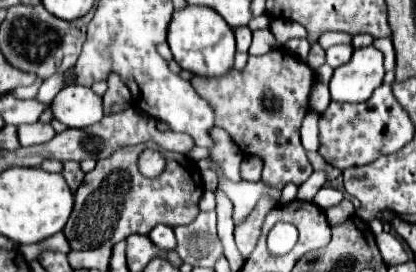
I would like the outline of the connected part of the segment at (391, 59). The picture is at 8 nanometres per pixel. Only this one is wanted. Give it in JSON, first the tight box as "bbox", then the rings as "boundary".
{"bbox":[373,38,395,70],"boundary":[[[379,38],[379,40],[373,42],[373,46],[383,52],[383,56],[385,56],[385,70],[395,70],[395,50],[393,50],[391,38]]]}

